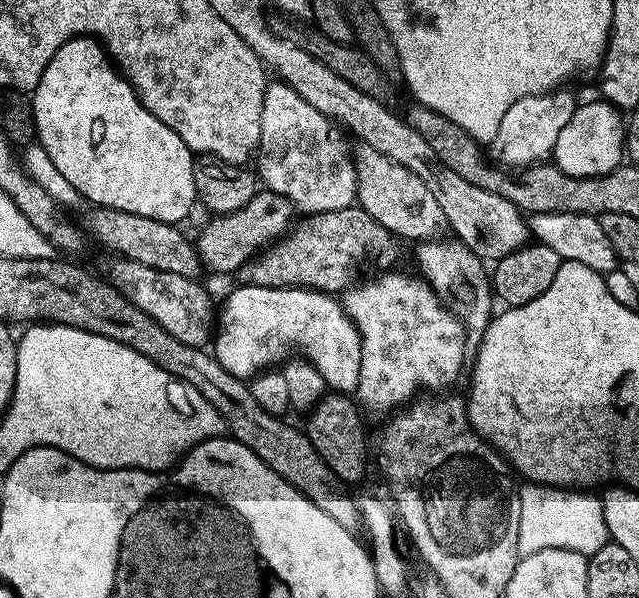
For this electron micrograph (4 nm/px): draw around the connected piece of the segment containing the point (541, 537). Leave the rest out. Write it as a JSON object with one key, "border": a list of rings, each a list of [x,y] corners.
{"border":[[[523,482],[518,489],[520,497],[520,537],[518,538],[519,556],[540,553],[540,549],[563,547],[579,551],[587,557],[595,555],[610,539],[608,527],[604,521],[604,509],[601,498],[597,494],[589,495],[586,489],[567,489],[552,487],[544,483]]]}

